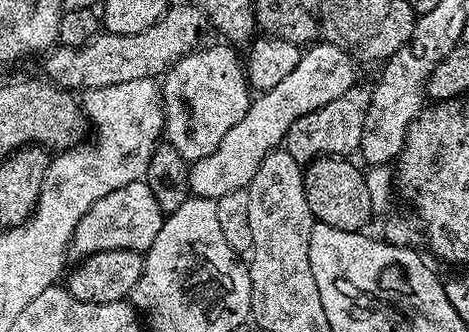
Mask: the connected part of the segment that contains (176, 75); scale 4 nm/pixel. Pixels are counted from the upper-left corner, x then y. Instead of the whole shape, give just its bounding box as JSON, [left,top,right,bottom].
[160,44,252,163]

